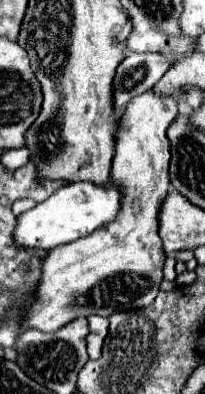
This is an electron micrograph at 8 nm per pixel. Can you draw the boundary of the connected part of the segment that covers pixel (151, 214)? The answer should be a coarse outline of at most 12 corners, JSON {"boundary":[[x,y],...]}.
{"boundary":[[147,91],[121,117],[123,195],[97,233],[49,249],[23,331],[155,301],[157,209],[177,101]]}

